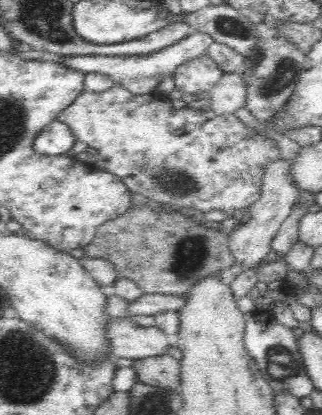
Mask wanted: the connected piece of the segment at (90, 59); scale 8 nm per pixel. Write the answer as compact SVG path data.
M191 32L184 39L180 39L177 44L169 45L164 49L156 50L156 53L150 55L82 55L64 57L62 64L64 66L88 73L99 73L100 75L107 75L114 86L125 87L134 95L152 94L154 89L162 83L164 78L172 78L173 73L185 62L197 59L202 55L206 55L212 37L202 32Z

